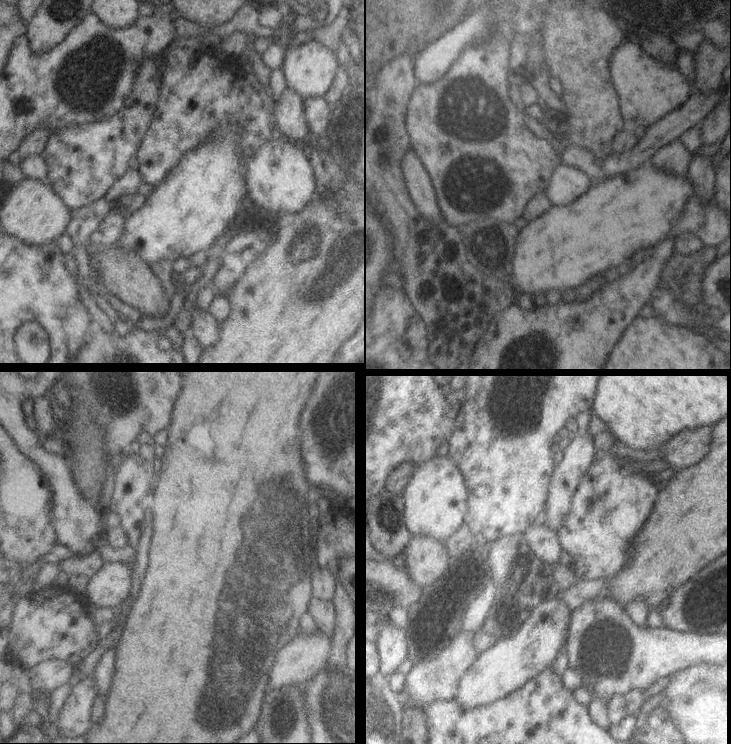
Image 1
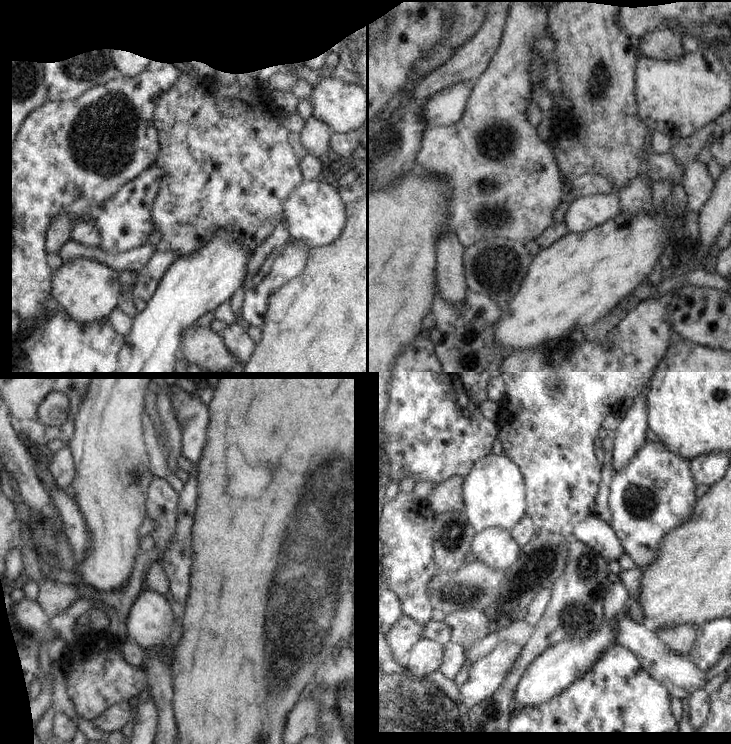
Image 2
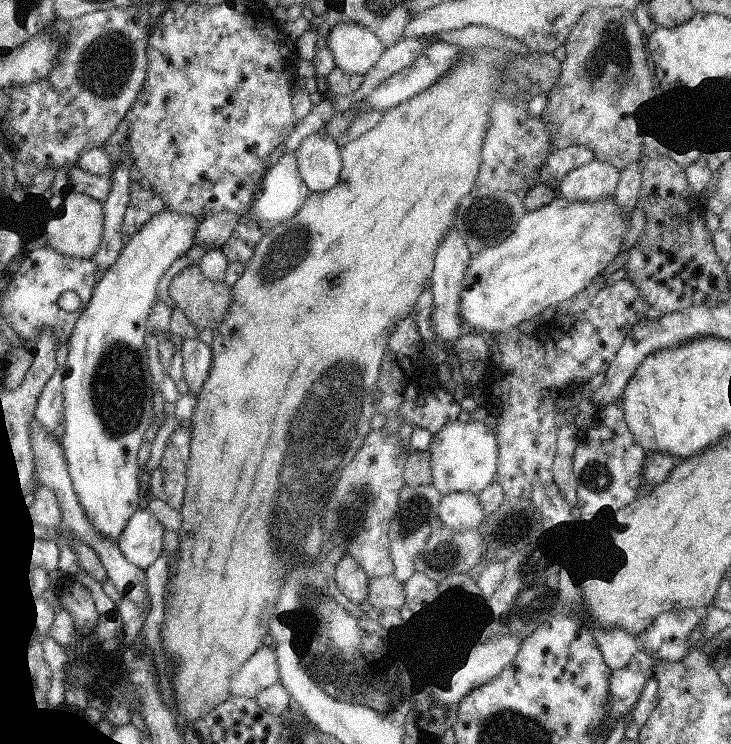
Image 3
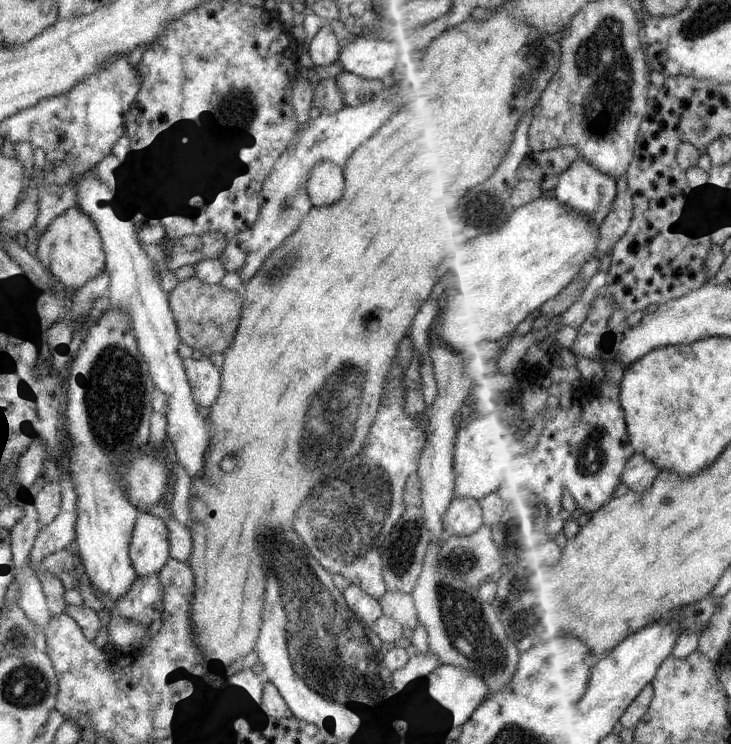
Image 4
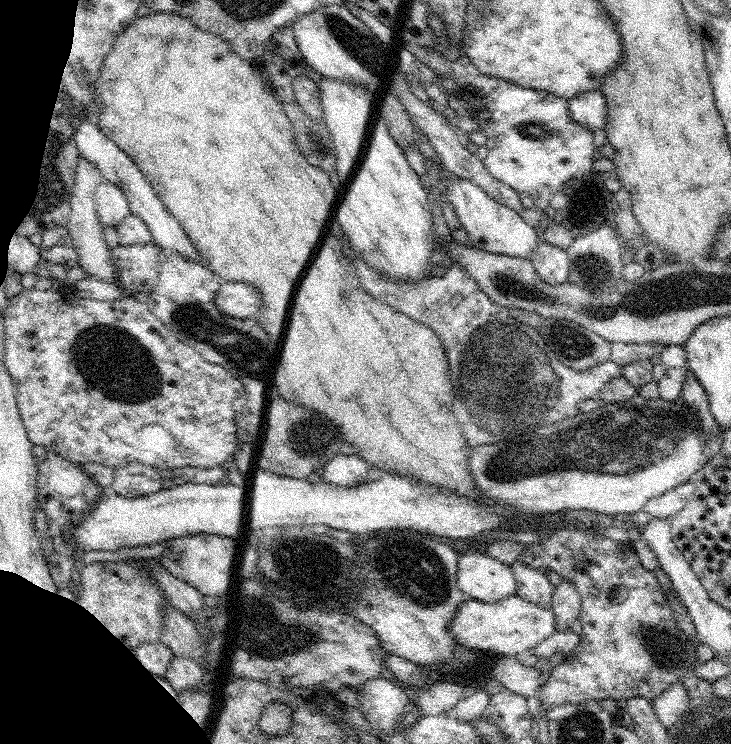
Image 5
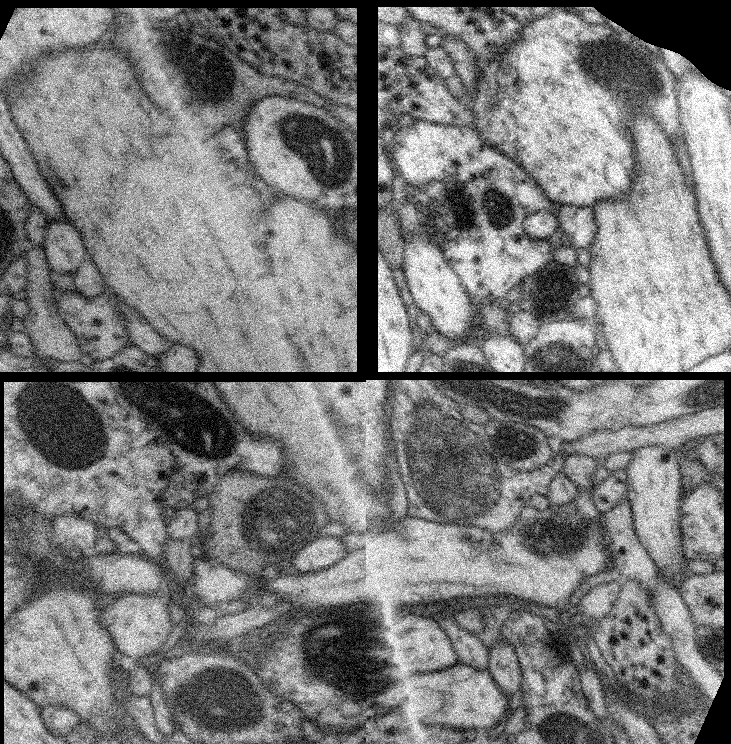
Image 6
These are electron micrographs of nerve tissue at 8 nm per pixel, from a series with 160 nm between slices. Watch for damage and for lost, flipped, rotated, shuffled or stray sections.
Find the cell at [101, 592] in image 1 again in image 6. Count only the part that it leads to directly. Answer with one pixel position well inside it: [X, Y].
[425, 645]

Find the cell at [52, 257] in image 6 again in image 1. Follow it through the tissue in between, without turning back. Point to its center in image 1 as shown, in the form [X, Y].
[311, 69]

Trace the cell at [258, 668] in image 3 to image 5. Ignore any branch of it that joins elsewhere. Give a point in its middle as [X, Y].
[718, 626]

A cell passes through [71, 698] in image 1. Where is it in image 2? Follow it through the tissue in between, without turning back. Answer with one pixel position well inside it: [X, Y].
[145, 732]

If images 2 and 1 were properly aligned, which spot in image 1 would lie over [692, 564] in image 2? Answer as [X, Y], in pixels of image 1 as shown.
[627, 568]

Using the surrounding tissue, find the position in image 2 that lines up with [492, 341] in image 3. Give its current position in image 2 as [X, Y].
[514, 373]

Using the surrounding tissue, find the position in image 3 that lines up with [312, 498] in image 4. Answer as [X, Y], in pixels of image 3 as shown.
[310, 489]

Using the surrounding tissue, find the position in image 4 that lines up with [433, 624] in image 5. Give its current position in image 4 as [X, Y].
[96, 502]

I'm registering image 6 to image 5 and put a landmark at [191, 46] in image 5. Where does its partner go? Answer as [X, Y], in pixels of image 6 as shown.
[144, 128]

